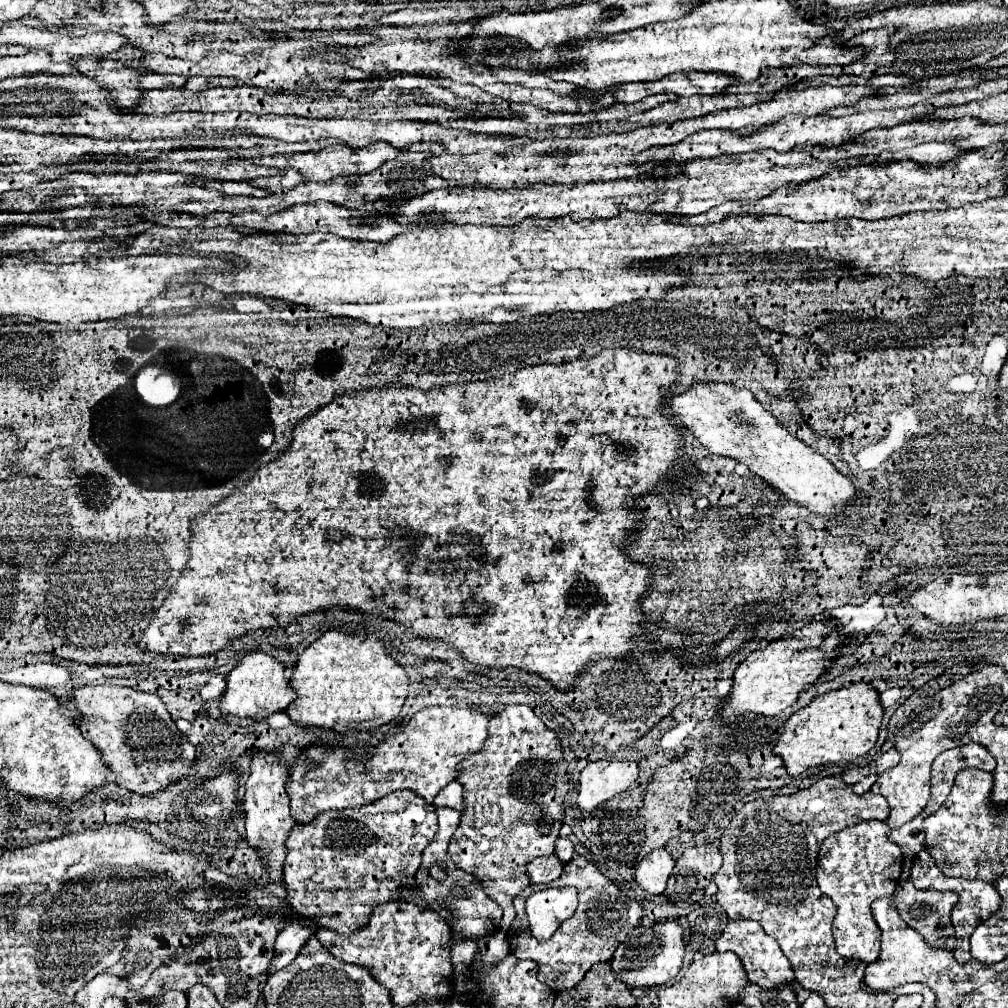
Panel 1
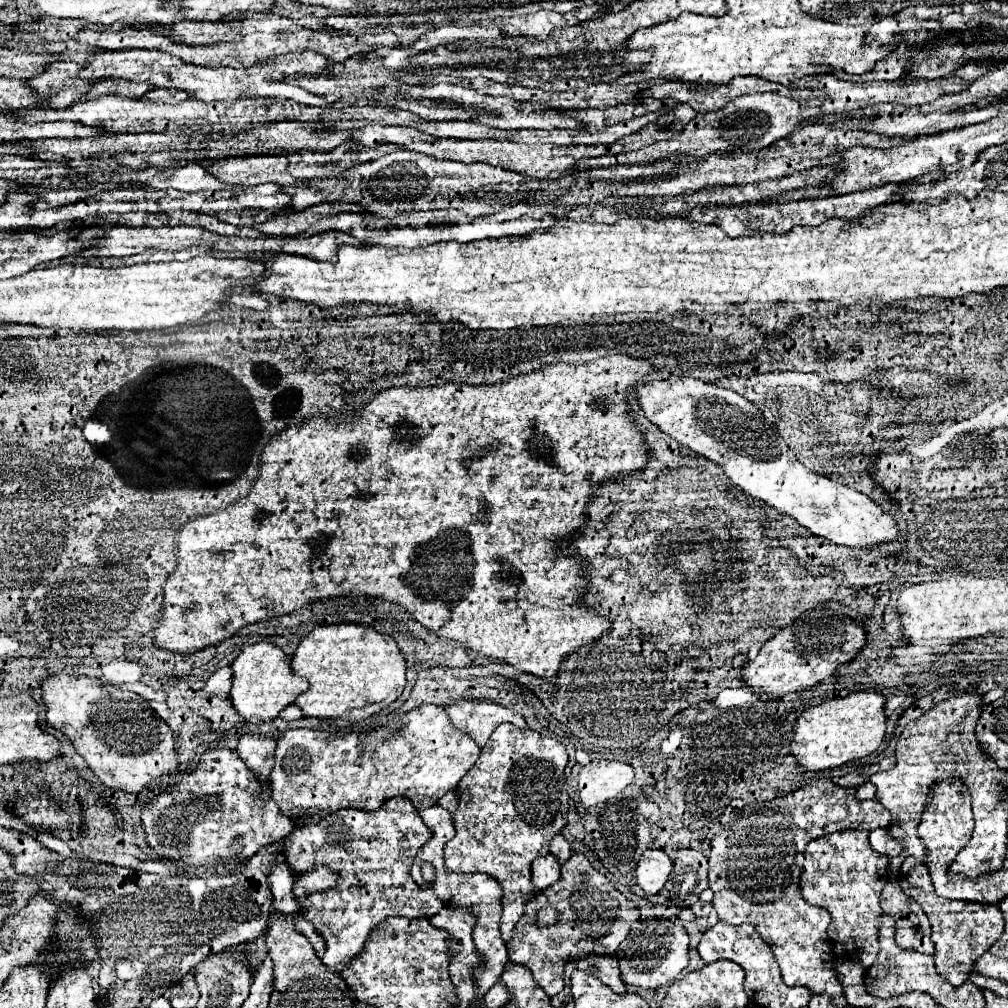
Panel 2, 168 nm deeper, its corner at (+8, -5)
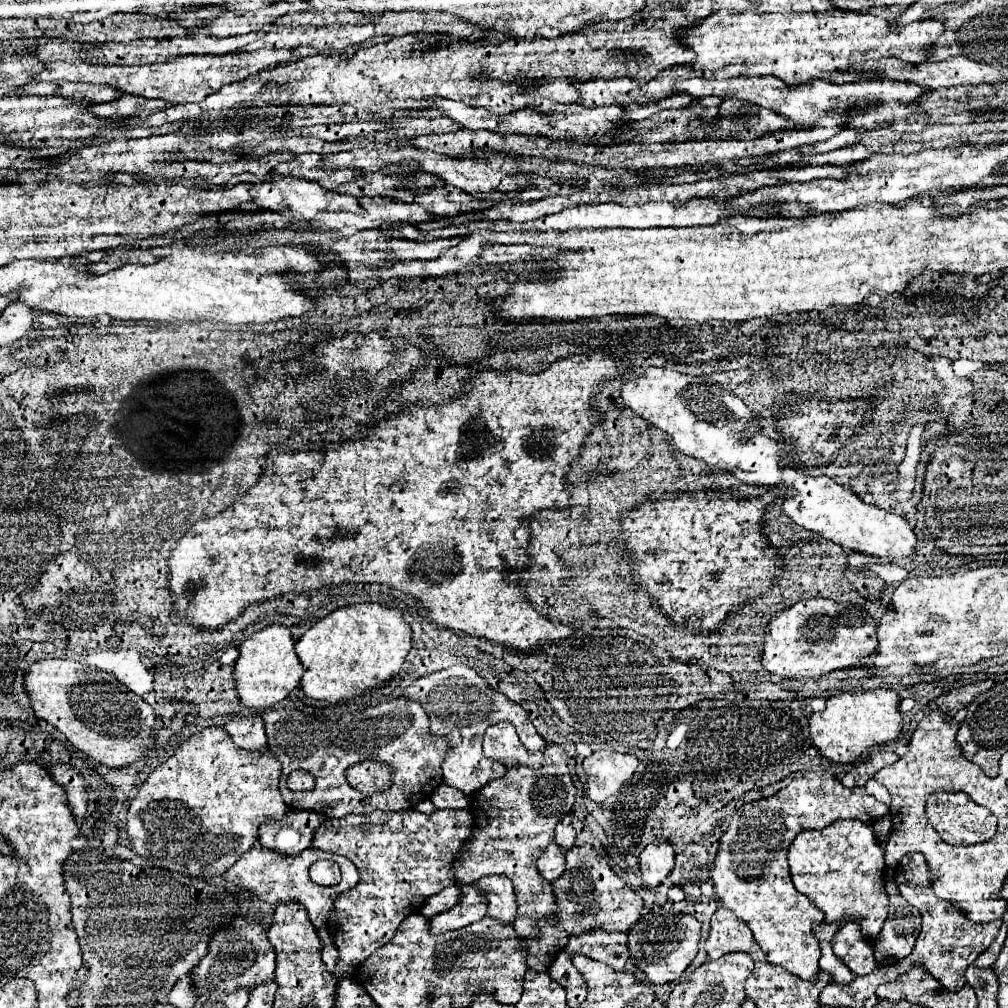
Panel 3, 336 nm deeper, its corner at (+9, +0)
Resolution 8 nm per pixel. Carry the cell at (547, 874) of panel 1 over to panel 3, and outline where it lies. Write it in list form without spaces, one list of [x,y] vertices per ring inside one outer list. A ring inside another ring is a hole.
[[[551,843],[539,857],[537,861],[539,873],[547,879],[547,881],[555,881],[557,877],[561,877],[561,873],[565,871],[565,853],[557,843]]]

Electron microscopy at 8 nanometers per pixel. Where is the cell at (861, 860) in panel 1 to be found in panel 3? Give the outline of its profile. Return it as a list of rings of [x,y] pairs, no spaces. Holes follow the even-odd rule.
[[[839,819],[823,829],[817,829],[817,831],[815,829],[801,831],[789,847],[787,861],[791,867],[791,879],[797,887],[797,891],[807,895],[813,901],[813,905],[825,913],[827,923],[835,923],[843,915],[859,917],[855,923],[861,925],[863,935],[867,939],[875,939],[879,935],[879,931],[887,919],[887,911],[889,911],[889,899],[887,899],[887,893],[883,887],[883,883],[885,883],[883,855],[884,850],[877,843],[871,825],[867,825],[863,821],[855,821],[855,819]]]

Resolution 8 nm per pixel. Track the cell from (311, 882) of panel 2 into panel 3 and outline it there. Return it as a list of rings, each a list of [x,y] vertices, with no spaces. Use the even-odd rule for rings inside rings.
[[[259,841],[247,853],[243,853],[243,857],[239,857],[239,861],[235,861],[235,865],[231,869],[227,869],[227,873],[223,877],[227,881],[251,891],[261,901],[267,901],[267,903],[291,903],[291,901],[295,901],[295,903],[305,905],[309,911],[309,919],[317,929],[325,927],[331,911],[335,909],[333,907],[335,899],[359,883],[359,871],[346,857],[323,853],[323,851],[317,851],[313,847],[305,849],[303,853],[295,853],[295,855],[279,855],[273,849],[263,847]],[[321,855],[325,855],[325,859],[331,859],[339,865],[342,877],[339,885],[323,887],[323,885],[317,885],[309,879],[309,867],[315,861],[319,861]]]

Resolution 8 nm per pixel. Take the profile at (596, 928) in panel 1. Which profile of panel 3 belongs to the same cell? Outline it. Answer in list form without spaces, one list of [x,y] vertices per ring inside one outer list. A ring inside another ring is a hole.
[[[583,843],[567,851],[567,865],[563,875],[553,883],[553,891],[559,903],[559,921],[549,923],[547,919],[539,921],[541,937],[527,939],[529,957],[527,965],[533,971],[547,971],[551,961],[567,945],[567,939],[575,933],[587,929],[605,929],[605,931],[629,931],[641,917],[643,899],[625,885],[625,881],[609,867],[609,863],[593,849],[593,845]]]

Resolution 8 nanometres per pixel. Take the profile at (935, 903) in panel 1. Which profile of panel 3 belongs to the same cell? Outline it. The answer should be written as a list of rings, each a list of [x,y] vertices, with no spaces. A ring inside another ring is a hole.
[[[895,883],[885,885],[889,895],[889,917],[875,939],[875,961],[881,965],[883,961],[901,961],[907,957],[917,941],[921,929],[921,915],[915,907],[911,907],[899,893]]]

